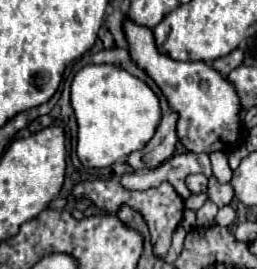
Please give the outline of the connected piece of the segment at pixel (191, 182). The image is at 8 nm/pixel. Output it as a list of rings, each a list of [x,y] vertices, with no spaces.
[[[190,174],[190,176],[186,178],[186,186],[190,188],[192,194],[196,194],[196,192],[206,192],[206,182],[208,182],[208,178],[206,178],[204,174]]]

